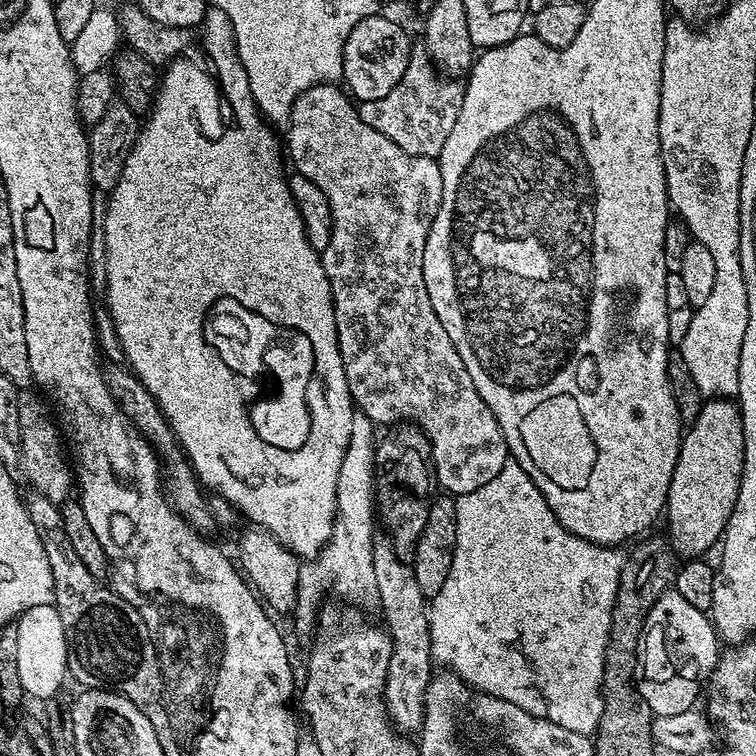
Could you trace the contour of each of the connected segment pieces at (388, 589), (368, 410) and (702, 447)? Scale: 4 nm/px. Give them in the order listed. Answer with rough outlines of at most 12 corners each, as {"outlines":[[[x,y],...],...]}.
{"outlines":[[[375,543],[380,614],[392,640],[384,711],[424,726],[434,675],[428,600],[409,563]],[[343,87],[292,103],[353,405],[453,497],[506,438],[430,306],[442,170]],[[705,399],[670,482],[672,551],[717,547],[744,469],[739,403]]]}

